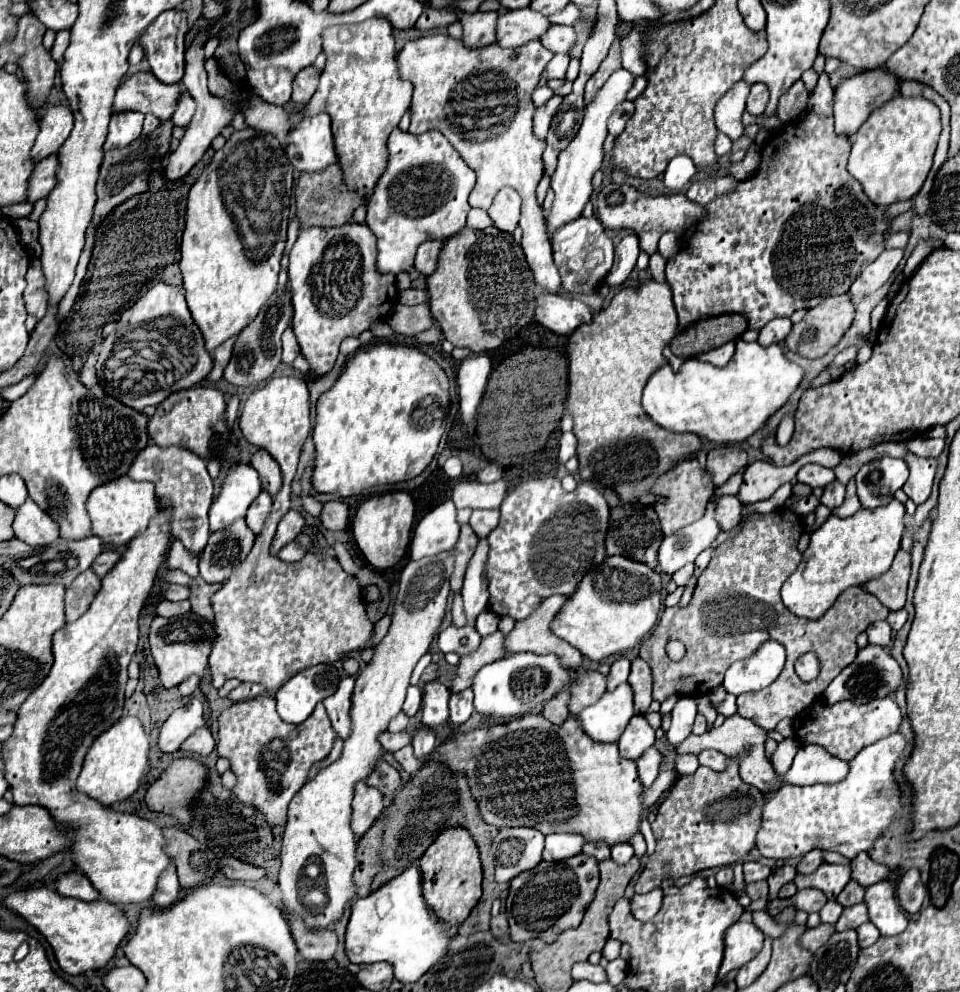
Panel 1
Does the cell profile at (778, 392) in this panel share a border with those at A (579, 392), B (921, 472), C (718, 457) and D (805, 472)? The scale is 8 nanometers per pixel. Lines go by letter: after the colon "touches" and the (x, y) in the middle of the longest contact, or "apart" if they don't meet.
A: touches (652, 419)
B: apart
C: touches (729, 444)
D: apart

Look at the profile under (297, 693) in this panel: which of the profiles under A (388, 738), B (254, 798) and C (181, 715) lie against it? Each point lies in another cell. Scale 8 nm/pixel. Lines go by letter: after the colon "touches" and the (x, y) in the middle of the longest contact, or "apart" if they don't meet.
A: apart
B: touches (289, 722)
C: apart

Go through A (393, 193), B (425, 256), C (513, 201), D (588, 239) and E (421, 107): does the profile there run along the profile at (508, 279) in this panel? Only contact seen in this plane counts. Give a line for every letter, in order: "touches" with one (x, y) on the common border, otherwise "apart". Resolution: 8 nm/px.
A: touches (457, 232)
B: touches (438, 258)
C: touches (502, 230)
D: apart
E: touches (528, 266)

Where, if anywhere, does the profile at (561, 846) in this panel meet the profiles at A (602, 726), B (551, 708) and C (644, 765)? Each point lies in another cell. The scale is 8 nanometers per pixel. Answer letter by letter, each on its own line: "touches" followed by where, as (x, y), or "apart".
A: apart
B: apart
C: apart

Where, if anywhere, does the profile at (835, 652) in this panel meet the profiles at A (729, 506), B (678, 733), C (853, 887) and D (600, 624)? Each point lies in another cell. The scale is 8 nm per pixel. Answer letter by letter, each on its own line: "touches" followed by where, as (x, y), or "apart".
A: touches (740, 513)
B: touches (687, 695)
C: apart
D: touches (650, 631)

